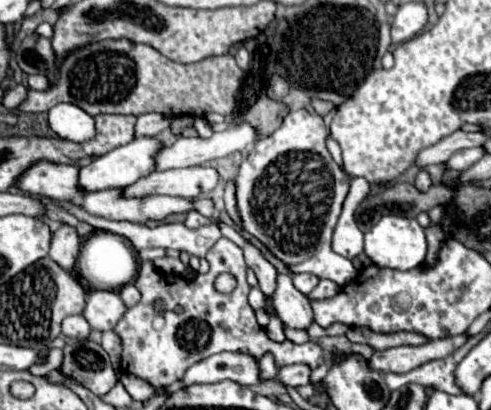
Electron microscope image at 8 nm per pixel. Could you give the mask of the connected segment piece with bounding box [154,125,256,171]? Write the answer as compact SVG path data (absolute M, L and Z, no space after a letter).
M238 125L224 133L214 133L210 139L180 137L174 145L156 151L154 163L156 163L156 171L192 167L192 165L202 165L210 159L230 155L234 151L244 153L254 143L256 143L254 129L250 125Z

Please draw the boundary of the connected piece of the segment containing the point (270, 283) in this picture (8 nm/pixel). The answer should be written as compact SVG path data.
M246 243L244 247L244 259L246 263L254 269L256 277L258 277L258 287L262 289L262 293L266 295L268 299L268 305L270 305L270 311L276 315L274 311L274 305L272 305L272 295L274 295L274 283L278 283L278 271L274 265L270 265L256 247L252 247L250 243Z

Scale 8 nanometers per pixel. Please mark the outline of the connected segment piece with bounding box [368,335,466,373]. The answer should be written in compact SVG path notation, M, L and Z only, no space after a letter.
M466 335L436 339L426 345L406 345L406 347L392 347L384 351L374 351L374 355L368 359L370 371L382 371L382 373L406 373L414 367L420 367L422 363L428 363L432 359L442 359L462 347L466 343Z

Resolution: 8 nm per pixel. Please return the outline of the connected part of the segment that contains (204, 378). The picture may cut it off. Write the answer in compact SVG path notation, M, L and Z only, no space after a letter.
M242 351L216 353L194 363L182 381L184 387L188 387L192 383L218 383L224 379L232 379L248 387L258 385L262 381L258 359L252 355L242 355Z

